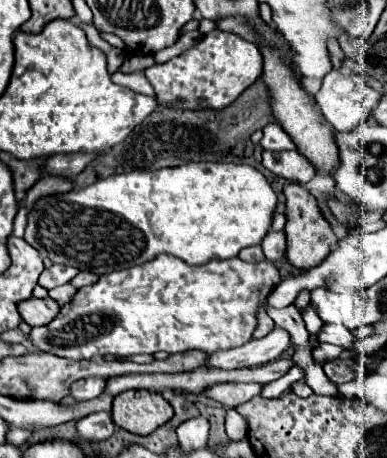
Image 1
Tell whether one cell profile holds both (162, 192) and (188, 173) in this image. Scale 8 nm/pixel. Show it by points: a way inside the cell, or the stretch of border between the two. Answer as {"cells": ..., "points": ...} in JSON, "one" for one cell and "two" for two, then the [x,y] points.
{"cells":"one","points":[[174,184]]}

